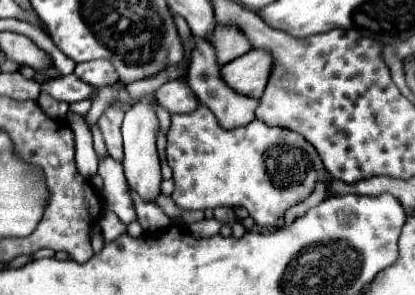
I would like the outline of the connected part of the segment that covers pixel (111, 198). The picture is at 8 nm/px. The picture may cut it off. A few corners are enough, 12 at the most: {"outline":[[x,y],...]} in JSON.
{"outline":[[102,157],[106,207],[124,225],[136,221],[122,163]]}

